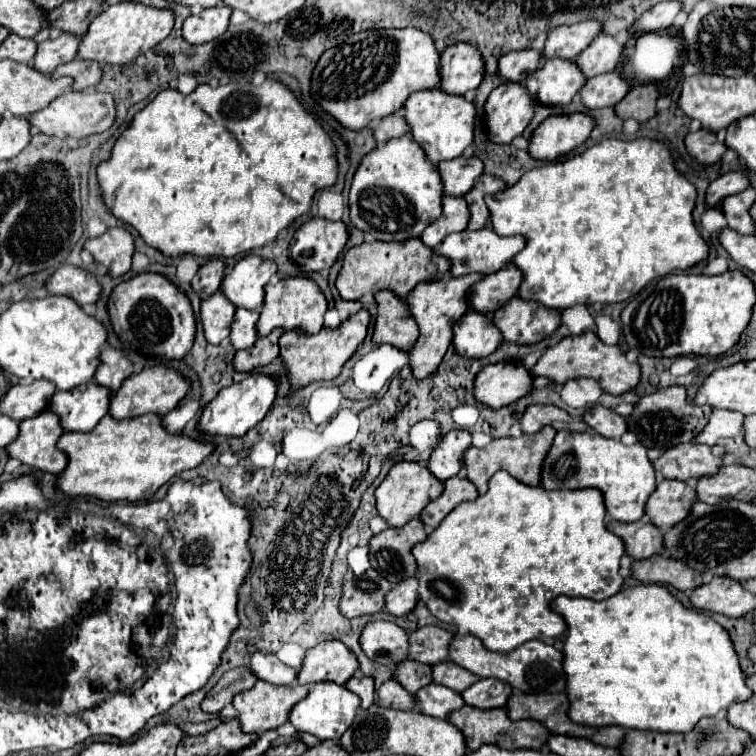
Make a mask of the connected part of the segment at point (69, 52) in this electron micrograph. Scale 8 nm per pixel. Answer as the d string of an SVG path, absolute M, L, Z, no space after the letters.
M59 35L55 39L47 39L39 43L37 53L33 57L33 69L43 75L51 75L59 65L75 59L79 39L73 35Z

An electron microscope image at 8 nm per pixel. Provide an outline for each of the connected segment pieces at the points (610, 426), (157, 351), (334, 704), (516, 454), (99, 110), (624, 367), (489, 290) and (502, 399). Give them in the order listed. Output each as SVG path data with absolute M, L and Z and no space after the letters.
M599 405L587 409L585 415L583 415L583 421L585 421L593 431L597 431L599 435L609 437L609 439L621 437L621 435L625 433L625 429L627 429L623 417L619 417L615 411L607 409L607 407L599 407Z
M139 273L129 281L119 283L113 289L107 307L115 333L123 341L125 349L141 351L153 357L159 355L167 359L183 359L193 347L195 315L191 309L191 301L165 275Z
M315 683L309 695L297 703L289 713L289 723L303 733L311 733L319 737L321 741L337 741L353 723L359 709L359 699L351 691L347 691L343 685L337 683Z
M543 427L539 433L535 435L523 435L523 437L505 437L505 439L495 439L491 441L487 447L477 449L477 447L469 447L463 453L463 467L467 469L467 479L477 487L479 495L483 495L487 491L487 483L491 479L491 475L499 469L507 471L511 477L515 477L517 481L529 485L529 487L537 487L539 485L539 473L541 473L541 463L545 459L545 451L549 451L549 443L553 441L555 429L553 427Z
M65 91L63 95L53 99L53 103L49 103L49 107L45 107L33 115L27 115L25 119L29 121L31 127L35 127L39 133L45 133L49 137L83 139L93 133L103 133L113 125L115 103L113 103L111 95L97 93L97 91Z
M593 331L581 335L569 335L561 343L549 347L545 355L537 361L537 365L531 369L531 373L551 377L553 383L559 385L575 377L593 377L599 383L603 379L603 391L611 395L621 395L631 391L641 379L641 367L637 363L629 363L625 359L625 353L617 345L605 345Z
M511 265L497 273L483 277L475 283L475 293L471 293L471 307L481 313L493 313L505 305L513 295L517 295L523 281L523 273Z
M521 361L485 365L475 379L475 399L491 409L501 409L533 389L533 375Z

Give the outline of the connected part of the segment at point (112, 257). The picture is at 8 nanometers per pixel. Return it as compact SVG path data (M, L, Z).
M115 227L107 229L101 237L87 239L85 249L95 257L99 265L105 265L109 269L111 277L121 277L131 269L135 241L129 231Z

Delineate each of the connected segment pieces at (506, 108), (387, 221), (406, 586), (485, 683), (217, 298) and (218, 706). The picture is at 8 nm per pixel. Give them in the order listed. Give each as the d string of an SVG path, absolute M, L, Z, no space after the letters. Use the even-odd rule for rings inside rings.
M521 83L499 85L485 103L487 127L495 143L511 143L533 119L533 97Z
M409 135L397 137L365 155L359 169L355 171L349 191L351 223L361 231L369 231L379 241L405 241L421 237L423 229L441 217L441 199L443 199L443 181L437 171L437 165L433 165L427 159L423 147L413 137Z
M409 577L399 581L387 595L385 595L385 609L393 617L401 617L417 605L417 579Z
M479 679L477 683L473 683L469 689L465 689L461 693L463 701L471 707L479 707L479 709L495 709L495 707L505 707L509 695L511 695L511 687L505 685L503 693L497 697L489 695L491 685L495 683L495 679Z
M221 291L213 293L201 303L201 321L209 343L221 343L229 337L235 309L237 307L225 295L221 295Z
M237 667L237 669L231 669L227 671L219 683L207 693L207 697L203 699L201 703L201 709L205 713L219 713L225 705L229 705L233 701L233 697L237 693L243 693L247 689L251 689L255 685L255 679L253 675L249 675L249 669L247 667Z

